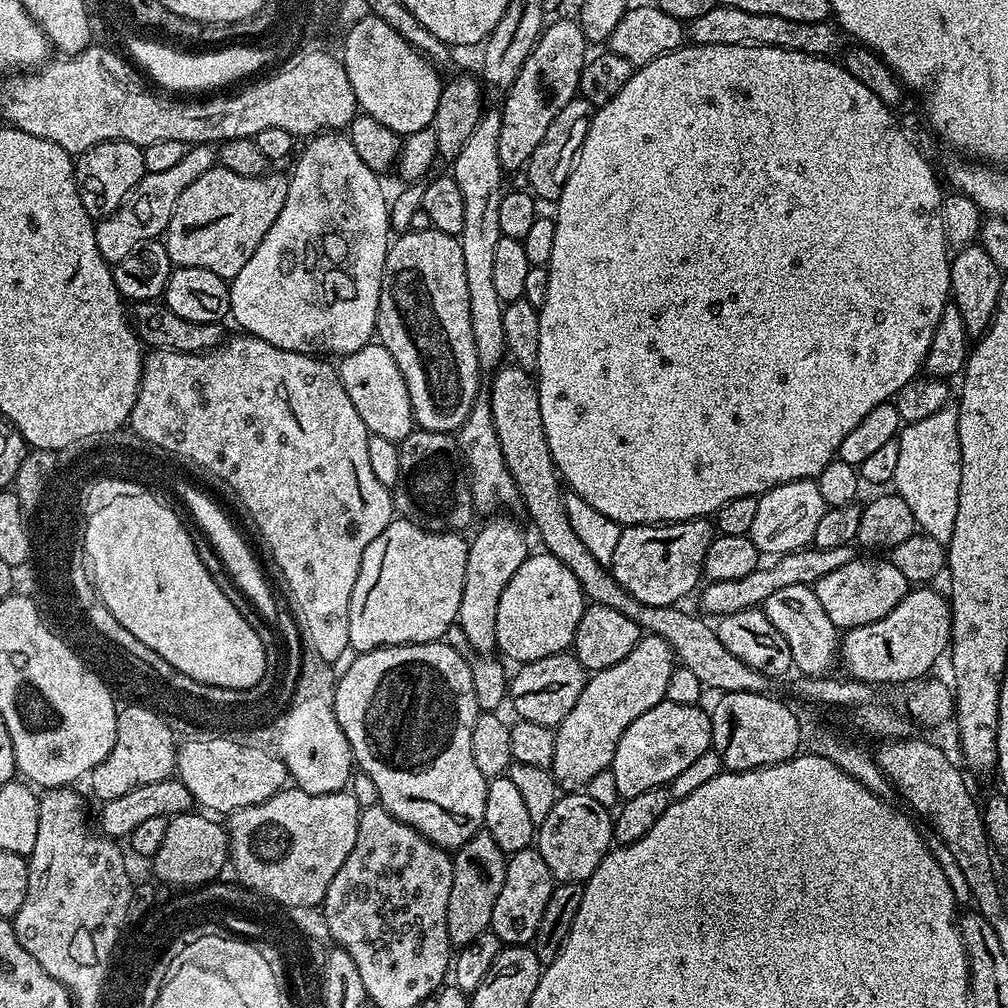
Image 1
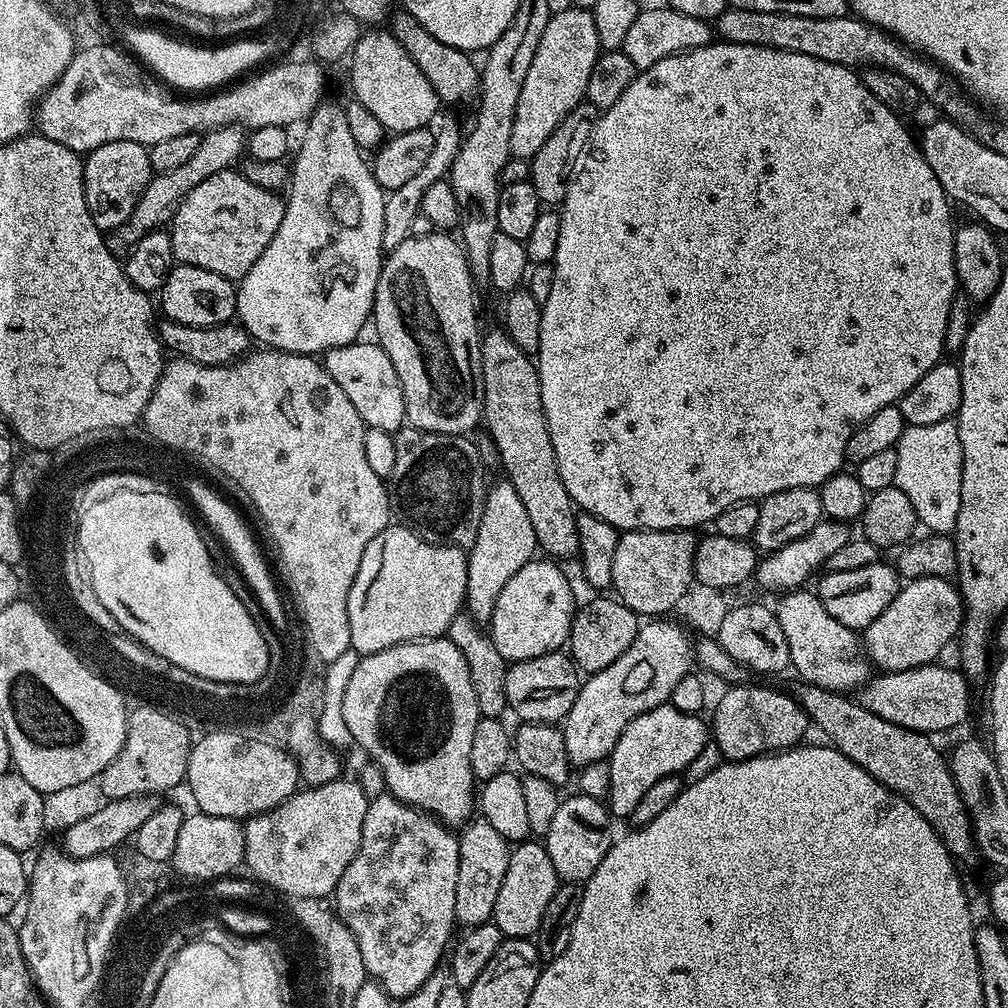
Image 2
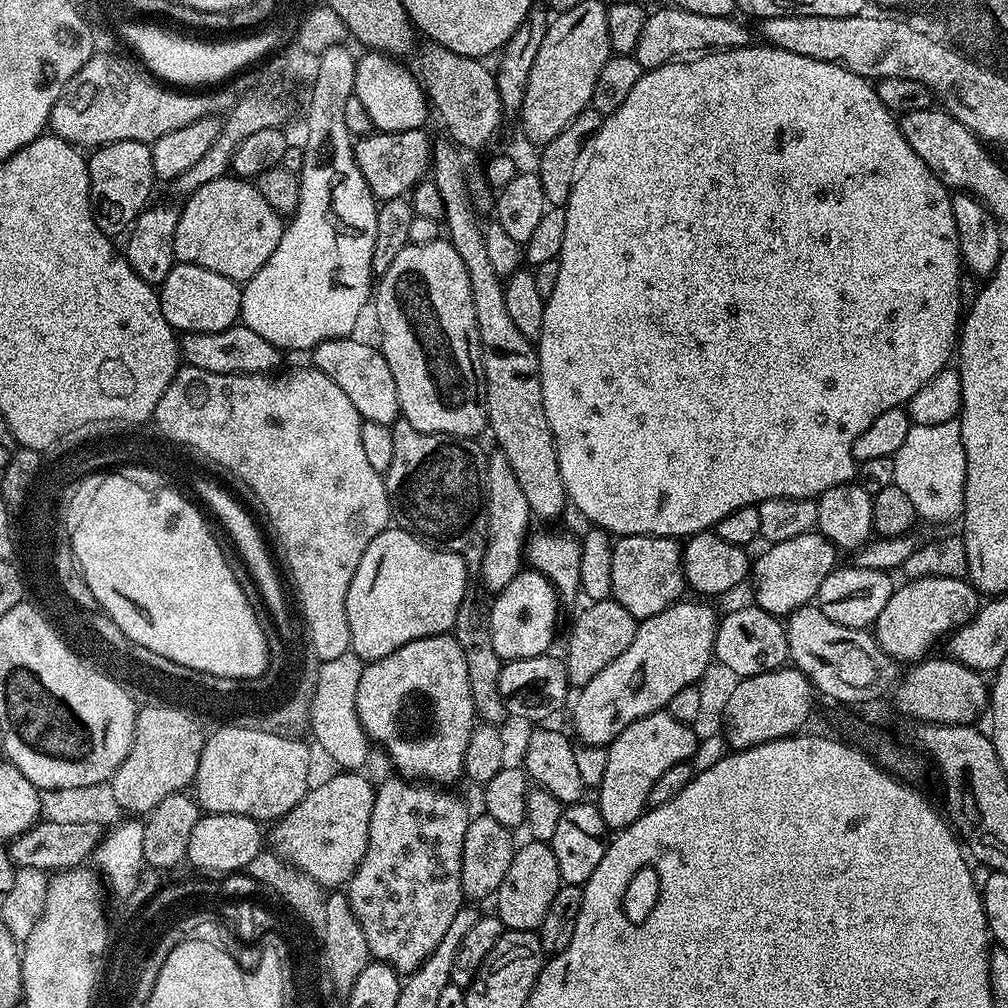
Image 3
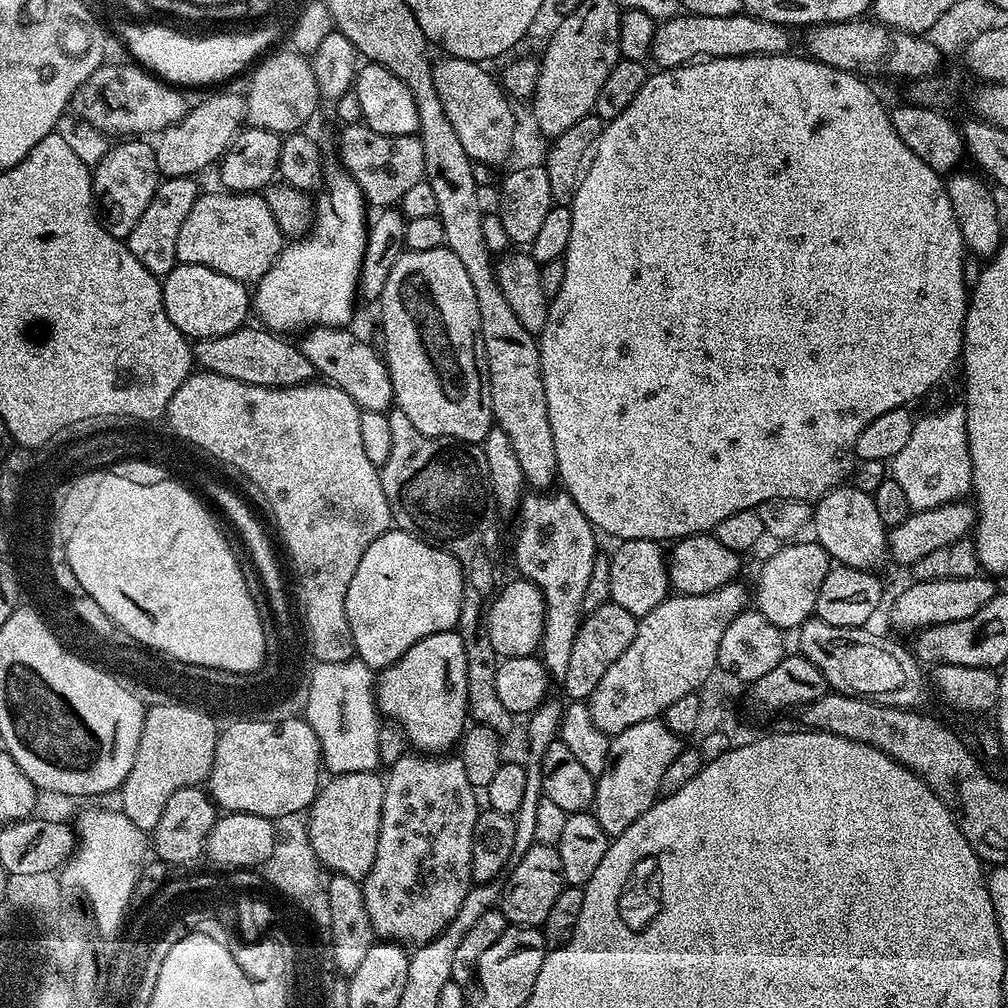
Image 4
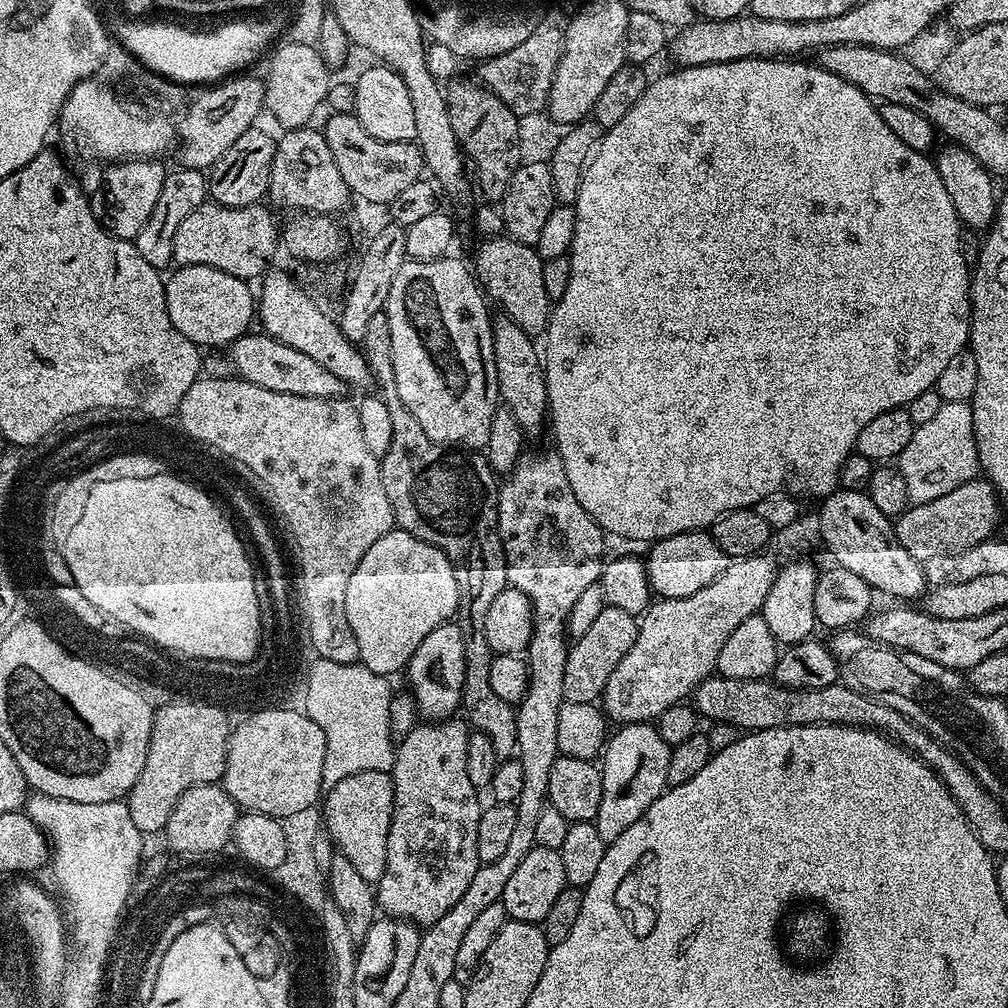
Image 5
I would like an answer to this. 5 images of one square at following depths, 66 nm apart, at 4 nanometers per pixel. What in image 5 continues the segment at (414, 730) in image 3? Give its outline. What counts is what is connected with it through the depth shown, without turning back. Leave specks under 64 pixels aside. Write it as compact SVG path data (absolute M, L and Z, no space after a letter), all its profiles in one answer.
M449 622L430 630L414 650L406 669L407 687L416 700L417 713L425 721L439 722L457 715L464 689L464 651L459 623Z

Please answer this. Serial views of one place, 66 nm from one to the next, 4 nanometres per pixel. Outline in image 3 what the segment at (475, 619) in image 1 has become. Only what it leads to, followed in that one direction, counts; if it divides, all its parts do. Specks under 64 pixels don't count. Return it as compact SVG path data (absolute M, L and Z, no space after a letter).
M499 450L488 456L484 496L488 499L488 541L479 553L480 580L492 594L501 592L526 564L526 545L530 539L528 520L533 519L530 506L526 506L526 494L518 486L518 477L513 467Z

